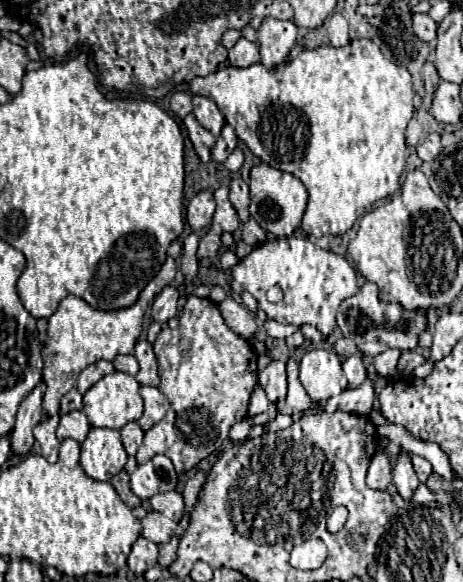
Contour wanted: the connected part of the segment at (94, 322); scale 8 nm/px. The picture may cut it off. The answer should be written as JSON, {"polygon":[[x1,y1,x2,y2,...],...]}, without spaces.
{"polygon":[[168,257,162,269,158,271,158,275,142,289,140,297,136,299,136,305,130,305,128,309,98,311,98,309,92,309,82,297,72,297,72,295,60,301,56,313,48,319,48,341,42,349,42,361,44,361,42,379,46,383,42,407,46,415,58,413,62,395,66,395,74,387,76,377,84,367,100,359,112,361,120,353,126,353,126,355,134,353,134,345,142,333,142,323,144,323,144,315,148,307,152,305,154,297,162,291,162,287,174,281,174,275,176,275,176,261]]}

